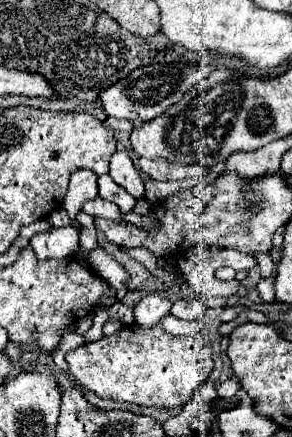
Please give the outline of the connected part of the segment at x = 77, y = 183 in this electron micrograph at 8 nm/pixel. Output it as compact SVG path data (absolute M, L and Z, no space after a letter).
M79 169L71 175L71 181L69 181L69 191L63 199L63 207L67 209L67 213L74 225L79 226L76 220L76 215L81 211L83 203L85 201L91 201L91 199L97 199L99 193L97 193L97 175L91 173L91 171L85 171L85 169Z

